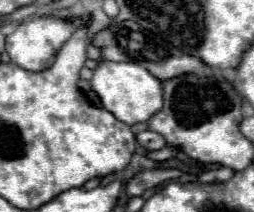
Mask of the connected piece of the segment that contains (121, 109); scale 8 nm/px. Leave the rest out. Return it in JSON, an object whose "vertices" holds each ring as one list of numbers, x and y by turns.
{"vertices":[[100,61,94,69,90,83,96,95,100,97,102,107,126,125,148,121,154,113,158,113,158,109,162,109,162,83,154,75,150,75,150,71,142,69,138,63]]}

